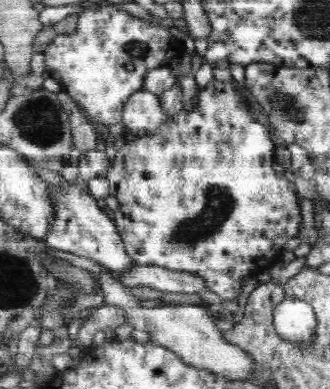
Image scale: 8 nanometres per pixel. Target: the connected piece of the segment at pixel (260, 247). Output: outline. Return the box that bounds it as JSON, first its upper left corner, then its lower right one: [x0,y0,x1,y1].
[106,79,302,309]

